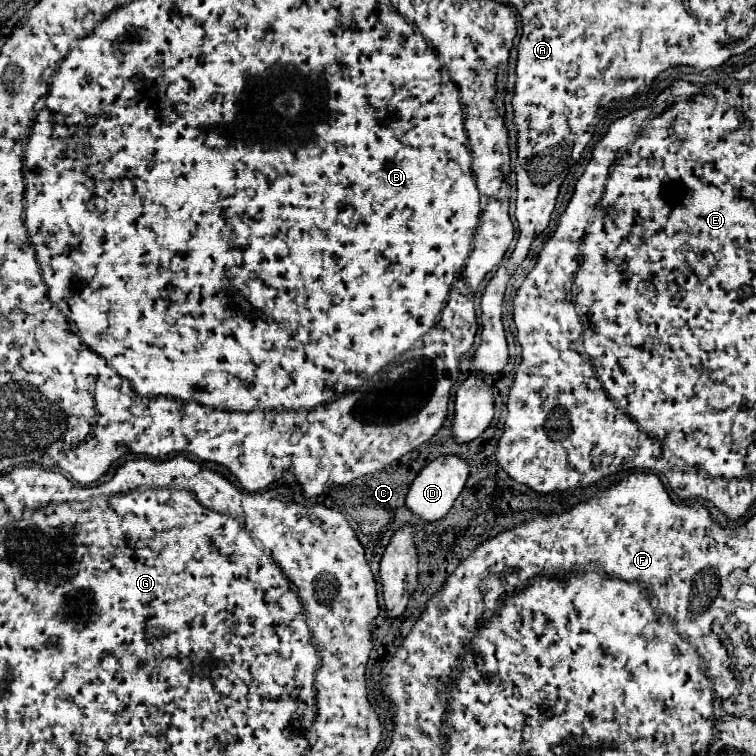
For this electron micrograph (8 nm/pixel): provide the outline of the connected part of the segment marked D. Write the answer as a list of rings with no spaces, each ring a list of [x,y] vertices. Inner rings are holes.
[[[454,455],[438,457],[432,463],[428,463],[412,481],[406,493],[406,507],[420,519],[420,523],[434,523],[452,509],[456,497],[464,489],[466,479],[468,479],[468,463],[464,459],[454,457]]]

